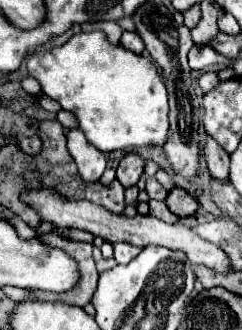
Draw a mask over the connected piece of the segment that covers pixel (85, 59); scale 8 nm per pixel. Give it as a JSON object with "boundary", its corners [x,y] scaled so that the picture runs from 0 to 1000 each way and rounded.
{"boundary":[[[322,100],[289,112],[256,142],[190,148],[174,161],[116,167],[116,221],[165,252],[174,282],[240,306],[256,330],[298,336],[322,385],[413,458],[537,458],[562,445],[669,445],[694,409],[694,276],[620,179],[529,155],[504,136],[471,136],[438,118],[438,100]]]}

